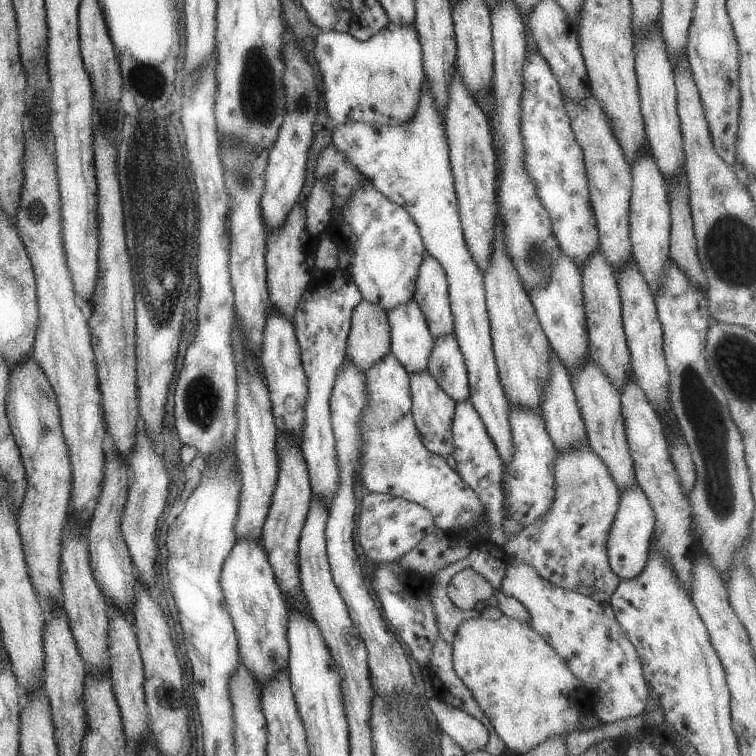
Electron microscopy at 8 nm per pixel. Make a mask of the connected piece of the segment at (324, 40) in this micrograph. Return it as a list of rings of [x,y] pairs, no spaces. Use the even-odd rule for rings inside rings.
[[[387,24],[367,40],[356,42],[337,31],[321,31],[314,38],[314,58],[323,83],[324,108],[331,120],[340,124],[362,123],[368,128],[380,126],[403,126],[415,112],[419,102],[419,88],[425,78],[421,47],[414,25]]]

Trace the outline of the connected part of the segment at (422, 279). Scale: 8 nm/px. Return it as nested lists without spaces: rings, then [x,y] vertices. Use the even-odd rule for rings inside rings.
[[[426,253],[417,270],[413,299],[419,306],[433,338],[453,332],[445,273],[439,262]]]

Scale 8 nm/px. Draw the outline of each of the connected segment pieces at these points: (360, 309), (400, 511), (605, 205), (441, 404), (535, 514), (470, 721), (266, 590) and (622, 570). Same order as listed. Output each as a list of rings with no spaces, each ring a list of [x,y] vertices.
[[[361,299],[351,312],[350,329],[345,342],[345,358],[342,364],[355,364],[365,372],[371,364],[379,362],[390,353],[390,332],[386,312]]]
[[[370,493],[363,497],[359,504],[357,542],[371,564],[398,560],[434,528],[433,517],[429,510],[401,498]]]
[[[587,94],[577,100],[562,100],[565,114],[569,118],[569,126],[573,136],[581,148],[586,172],[586,182],[589,192],[589,203],[595,218],[595,228],[598,232],[598,247],[609,264],[613,266],[616,275],[621,264],[631,258],[631,244],[628,237],[628,200],[631,192],[630,168],[617,144],[609,120],[595,100],[595,96]]]
[[[427,369],[408,376],[411,394],[411,414],[423,446],[431,453],[446,458],[452,450],[451,420],[454,414],[454,402],[438,387]]]
[[[511,404],[509,408],[513,454],[505,467],[505,474],[502,474],[502,507],[504,516],[525,527],[538,521],[537,519],[540,519],[540,516],[543,516],[549,505],[553,503],[555,493],[553,469],[556,452],[547,433],[546,424],[541,420],[541,416],[537,418],[535,410],[527,410],[515,404]]]
[[[434,696],[429,698],[428,706],[436,718],[440,732],[449,736],[464,753],[484,748],[487,742],[487,728],[479,720],[437,700]]]
[[[239,538],[235,541],[233,548],[223,560],[219,586],[227,605],[227,614],[231,617],[235,629],[238,658],[263,690],[263,684],[275,672],[288,668],[289,646],[287,646],[288,611],[260,540]]]
[[[639,485],[621,490],[617,501],[617,512],[613,516],[613,524],[611,524],[607,540],[605,540],[609,568],[615,573],[615,576],[618,576],[619,580],[635,578],[643,570],[643,566],[647,562],[649,538],[653,532],[654,522],[653,508]]]

